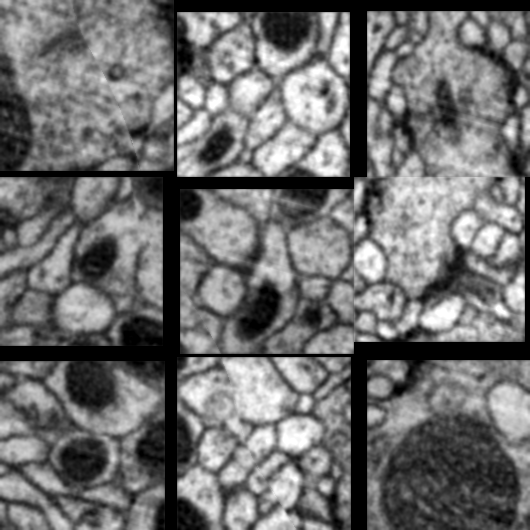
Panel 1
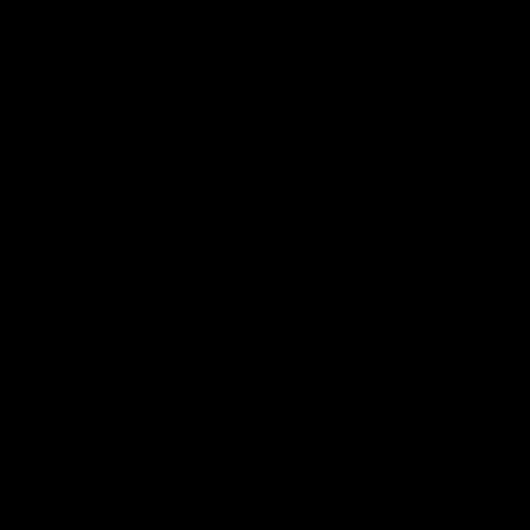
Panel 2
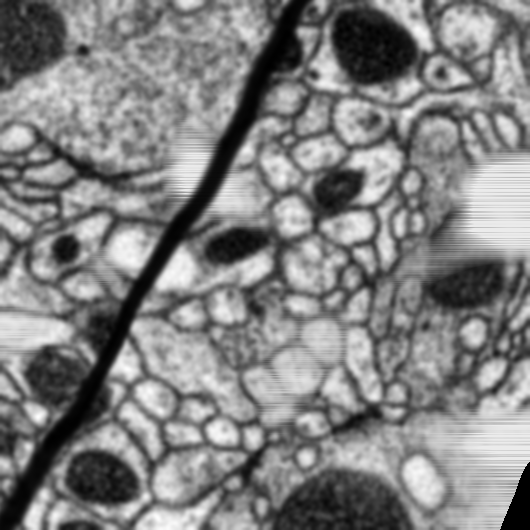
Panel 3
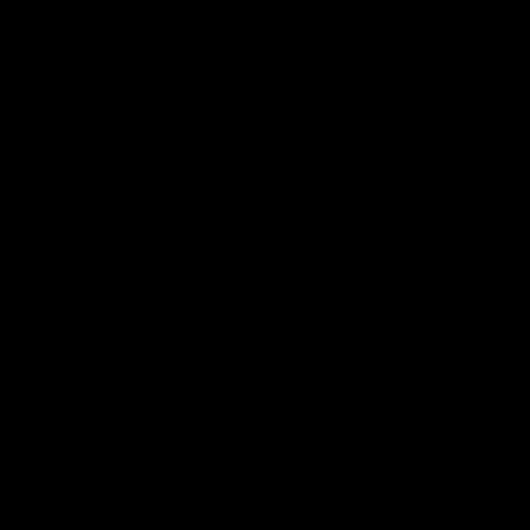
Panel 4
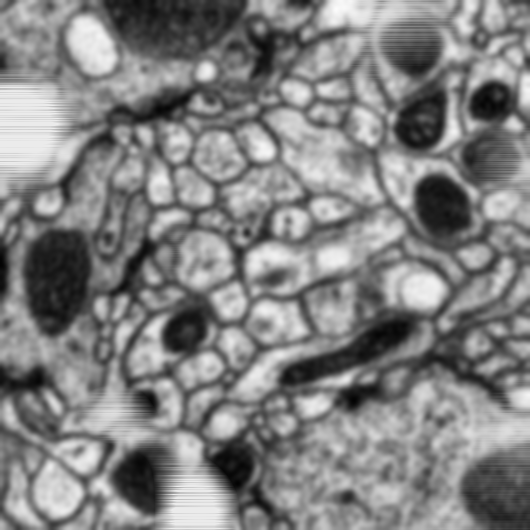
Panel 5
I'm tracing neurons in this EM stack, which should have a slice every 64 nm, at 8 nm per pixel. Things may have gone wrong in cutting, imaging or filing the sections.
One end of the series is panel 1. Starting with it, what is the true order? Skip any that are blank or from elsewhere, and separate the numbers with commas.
1, 5, 3

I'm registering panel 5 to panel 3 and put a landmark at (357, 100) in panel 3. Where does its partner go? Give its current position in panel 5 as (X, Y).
(159, 423)

